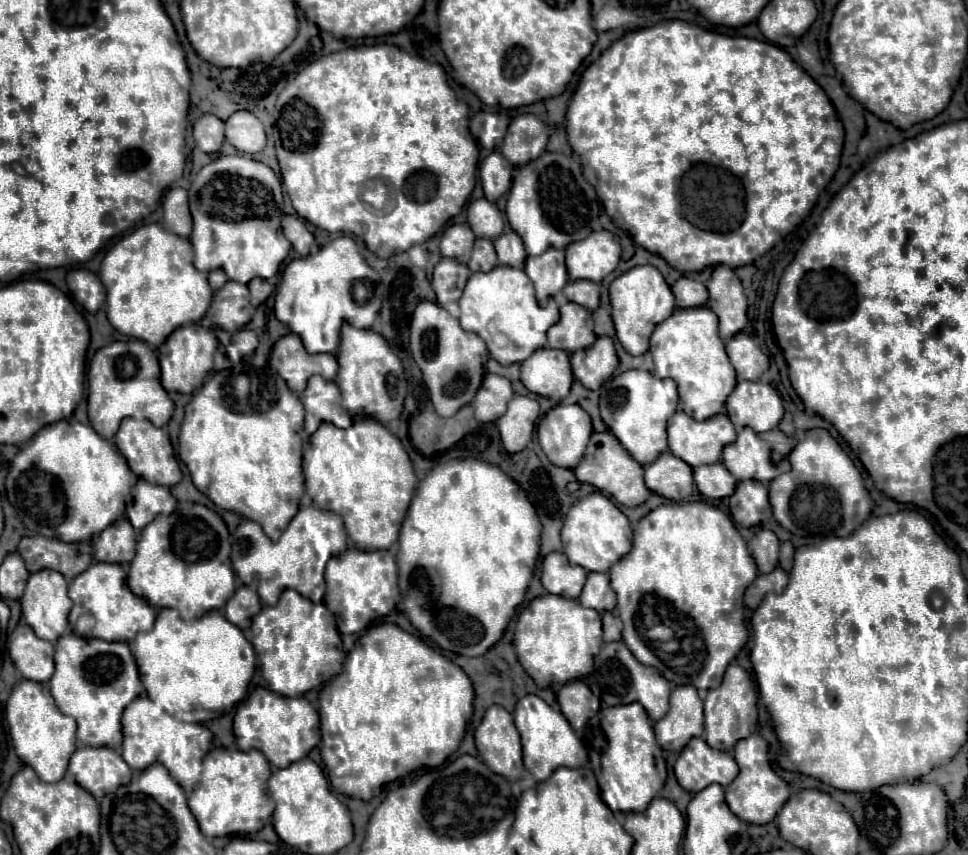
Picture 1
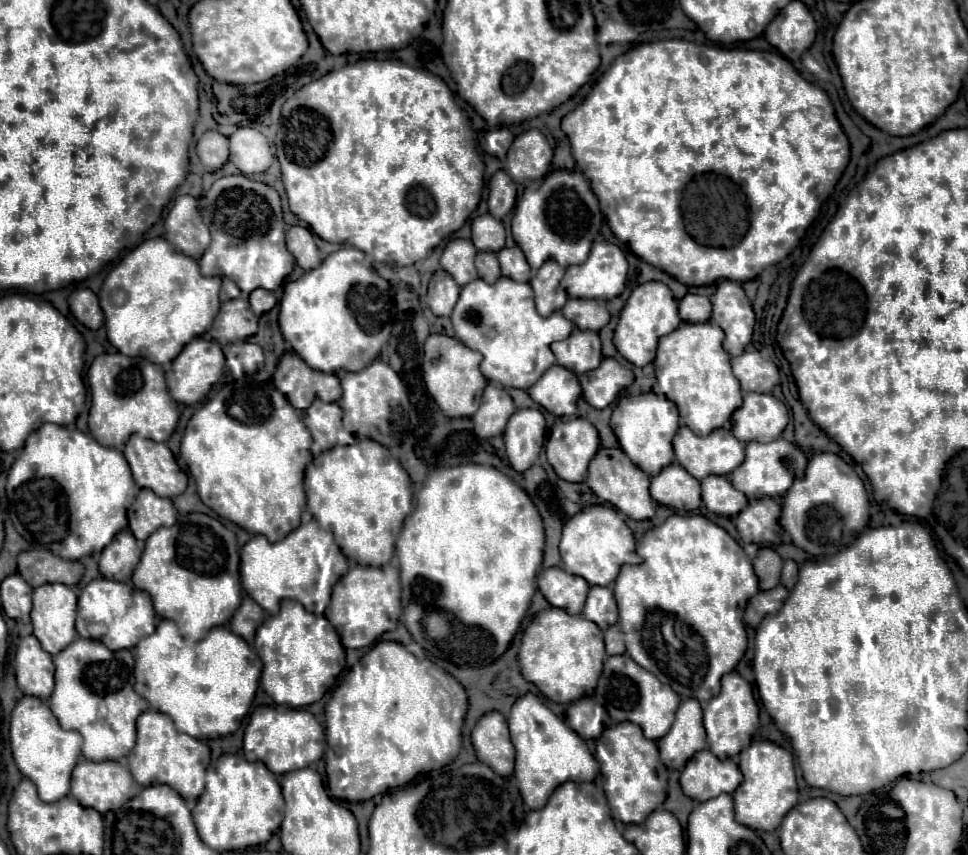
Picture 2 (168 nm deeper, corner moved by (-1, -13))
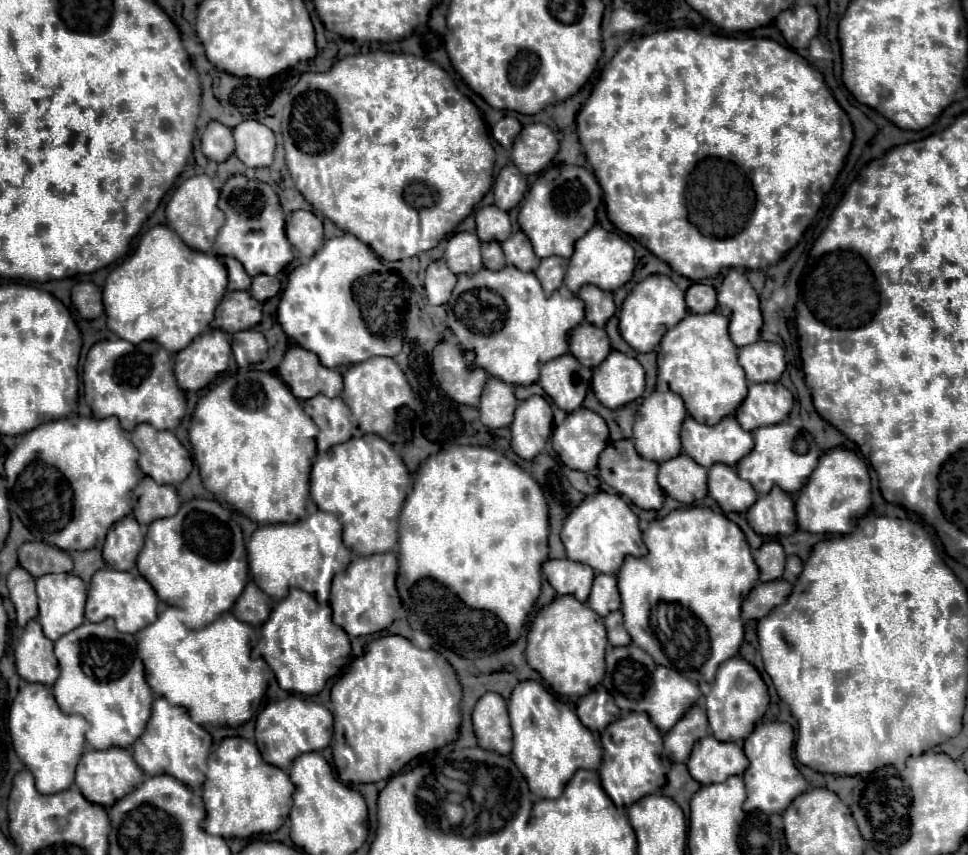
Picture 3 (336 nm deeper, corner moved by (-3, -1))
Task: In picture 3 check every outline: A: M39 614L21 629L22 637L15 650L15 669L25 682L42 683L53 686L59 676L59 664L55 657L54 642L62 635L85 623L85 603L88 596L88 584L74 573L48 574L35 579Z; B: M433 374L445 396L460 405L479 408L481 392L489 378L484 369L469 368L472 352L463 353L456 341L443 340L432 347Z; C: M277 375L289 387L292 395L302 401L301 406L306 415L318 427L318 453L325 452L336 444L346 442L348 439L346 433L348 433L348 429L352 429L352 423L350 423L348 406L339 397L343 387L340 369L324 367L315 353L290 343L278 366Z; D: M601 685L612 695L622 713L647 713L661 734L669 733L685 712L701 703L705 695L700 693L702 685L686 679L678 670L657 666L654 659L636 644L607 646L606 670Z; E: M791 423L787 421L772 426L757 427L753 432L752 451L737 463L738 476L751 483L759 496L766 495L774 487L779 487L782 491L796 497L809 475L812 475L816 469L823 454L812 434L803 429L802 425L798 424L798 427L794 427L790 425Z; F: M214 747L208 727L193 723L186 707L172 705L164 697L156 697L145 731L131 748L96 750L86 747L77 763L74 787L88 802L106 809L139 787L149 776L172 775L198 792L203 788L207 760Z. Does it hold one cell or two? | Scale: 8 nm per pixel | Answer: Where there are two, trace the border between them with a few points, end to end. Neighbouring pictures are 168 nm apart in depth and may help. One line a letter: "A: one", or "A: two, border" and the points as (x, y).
A: two, border (37, 618), (42, 631), (53, 642)
B: one
C: two, border (338, 397), (330, 397), (318, 393), (302, 401)
D: one
E: one
F: two, border (131, 748), (132, 757), (147, 776)

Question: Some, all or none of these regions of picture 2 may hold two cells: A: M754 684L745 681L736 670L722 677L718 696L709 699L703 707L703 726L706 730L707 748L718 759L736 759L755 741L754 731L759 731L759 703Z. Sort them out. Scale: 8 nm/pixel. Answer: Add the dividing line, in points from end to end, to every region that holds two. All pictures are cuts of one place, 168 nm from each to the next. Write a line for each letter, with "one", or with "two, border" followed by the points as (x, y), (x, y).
A: one

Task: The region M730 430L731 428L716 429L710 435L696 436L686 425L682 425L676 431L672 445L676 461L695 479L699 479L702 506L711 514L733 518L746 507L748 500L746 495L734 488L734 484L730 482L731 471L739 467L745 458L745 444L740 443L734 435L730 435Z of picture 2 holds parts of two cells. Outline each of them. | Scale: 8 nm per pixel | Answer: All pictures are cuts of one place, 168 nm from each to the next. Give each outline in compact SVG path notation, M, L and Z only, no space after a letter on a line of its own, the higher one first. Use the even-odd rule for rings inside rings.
M686 425L676 431L672 445L676 461L695 479L705 479L710 475L730 476L734 468L739 467L745 458L745 444L730 435L729 429L716 429L707 436L696 436Z
M710 475L699 480L702 506L711 514L733 518L747 505L746 495L734 488L729 476Z

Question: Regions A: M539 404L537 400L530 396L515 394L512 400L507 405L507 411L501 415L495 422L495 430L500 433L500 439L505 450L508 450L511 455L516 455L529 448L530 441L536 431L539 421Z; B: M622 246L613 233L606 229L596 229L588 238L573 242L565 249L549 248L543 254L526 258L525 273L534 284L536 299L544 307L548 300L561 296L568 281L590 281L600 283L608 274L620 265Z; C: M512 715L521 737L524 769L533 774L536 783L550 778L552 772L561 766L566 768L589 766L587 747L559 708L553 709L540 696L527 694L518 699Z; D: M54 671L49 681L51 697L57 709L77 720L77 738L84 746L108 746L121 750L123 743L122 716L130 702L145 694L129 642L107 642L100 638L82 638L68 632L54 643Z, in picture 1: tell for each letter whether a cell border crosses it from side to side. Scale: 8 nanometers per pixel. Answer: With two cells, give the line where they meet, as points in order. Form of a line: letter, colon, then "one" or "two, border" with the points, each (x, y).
A: one
B: two, border (565, 249), (564, 263), (570, 280)
C: one
D: one

